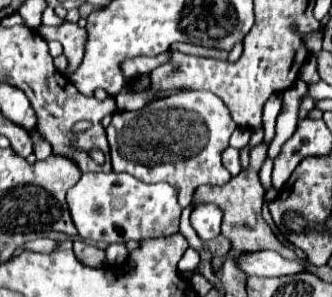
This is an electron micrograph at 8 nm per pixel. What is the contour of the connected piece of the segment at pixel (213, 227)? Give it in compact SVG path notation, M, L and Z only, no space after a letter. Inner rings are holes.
M199 205L191 213L191 221L195 221L197 233L211 233L211 239L217 237L221 225L221 211L215 205Z

